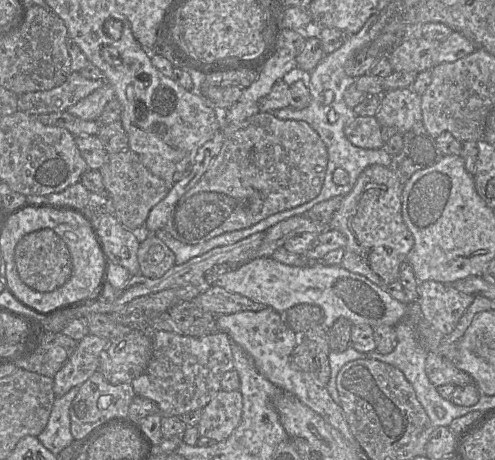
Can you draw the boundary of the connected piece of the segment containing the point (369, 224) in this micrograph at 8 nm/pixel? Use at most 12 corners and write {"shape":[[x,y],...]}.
{"shape":[[365,168],[329,228],[341,266],[380,288],[398,281],[414,244],[402,188]]}

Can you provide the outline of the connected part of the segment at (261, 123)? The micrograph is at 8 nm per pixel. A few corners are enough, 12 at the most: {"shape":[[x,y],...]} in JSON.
{"shape":[[258,112],[164,227],[197,245],[321,191],[327,148]]}

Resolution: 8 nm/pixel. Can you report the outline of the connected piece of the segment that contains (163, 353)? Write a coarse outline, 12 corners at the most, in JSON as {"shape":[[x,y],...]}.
{"shape":[[150,334],[131,382],[162,417],[203,409],[234,369],[231,339]]}

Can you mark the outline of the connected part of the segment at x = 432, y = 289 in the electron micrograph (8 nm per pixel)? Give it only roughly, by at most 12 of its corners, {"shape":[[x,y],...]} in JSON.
{"shape":[[436,281],[418,283],[421,317],[450,334],[474,296]]}

